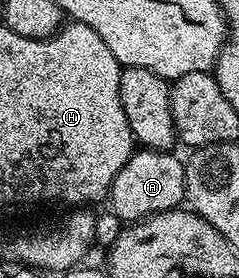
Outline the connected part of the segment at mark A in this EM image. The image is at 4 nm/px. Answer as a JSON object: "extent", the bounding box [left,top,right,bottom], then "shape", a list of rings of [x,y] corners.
{"extent":[108,148,186,223],"shape":[[[139,148],[131,153],[128,163],[120,167],[120,175],[112,183],[108,194],[110,209],[122,220],[122,223],[141,221],[143,217],[151,217],[153,213],[163,213],[169,209],[177,209],[186,201],[186,166],[183,158],[177,157],[177,152],[165,149]]]}

